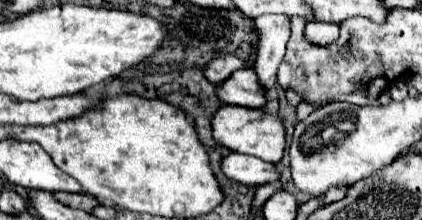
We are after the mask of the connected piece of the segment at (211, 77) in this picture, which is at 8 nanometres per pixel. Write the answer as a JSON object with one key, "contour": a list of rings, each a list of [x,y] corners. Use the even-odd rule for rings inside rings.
{"contour":[[[221,54],[219,58],[215,58],[213,62],[209,62],[209,66],[205,68],[205,76],[209,82],[213,84],[223,84],[235,70],[245,68],[245,62],[237,56],[227,56]]]}

